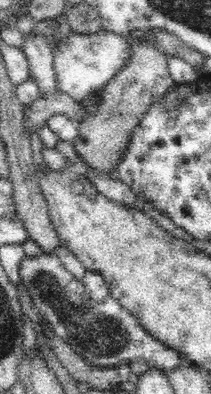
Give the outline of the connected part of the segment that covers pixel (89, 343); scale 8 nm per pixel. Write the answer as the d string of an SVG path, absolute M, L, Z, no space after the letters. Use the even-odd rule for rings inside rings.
M54 254L23 257L19 265L21 285L32 298L39 314L42 314L53 332L67 342L73 352L93 362L109 367L130 359L145 359L146 363L165 372L187 363L177 350L157 341L137 320L137 316L123 308L121 300L110 295L103 301L85 304L84 285L77 280Z

